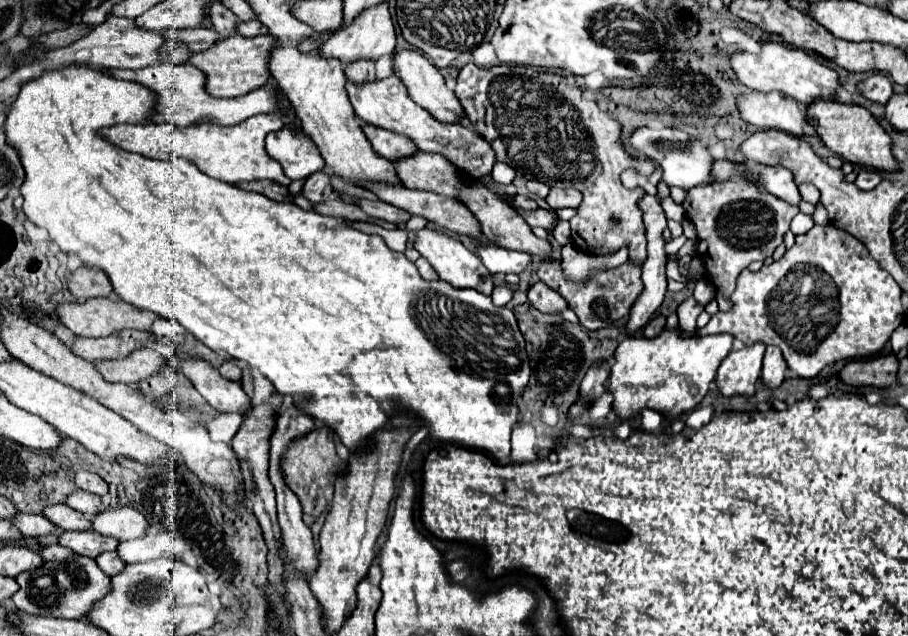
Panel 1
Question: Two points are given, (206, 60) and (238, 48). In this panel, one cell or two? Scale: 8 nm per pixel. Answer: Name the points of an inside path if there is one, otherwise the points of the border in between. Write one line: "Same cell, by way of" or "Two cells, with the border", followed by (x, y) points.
Same cell, by way of (241, 51)

